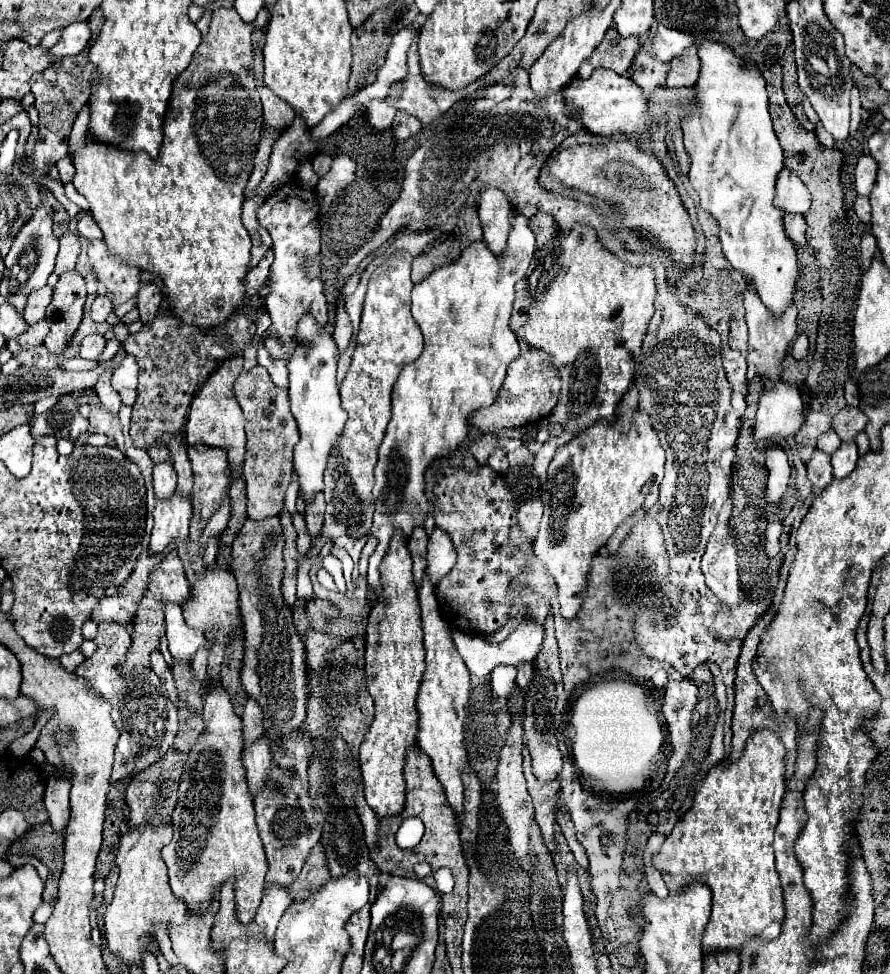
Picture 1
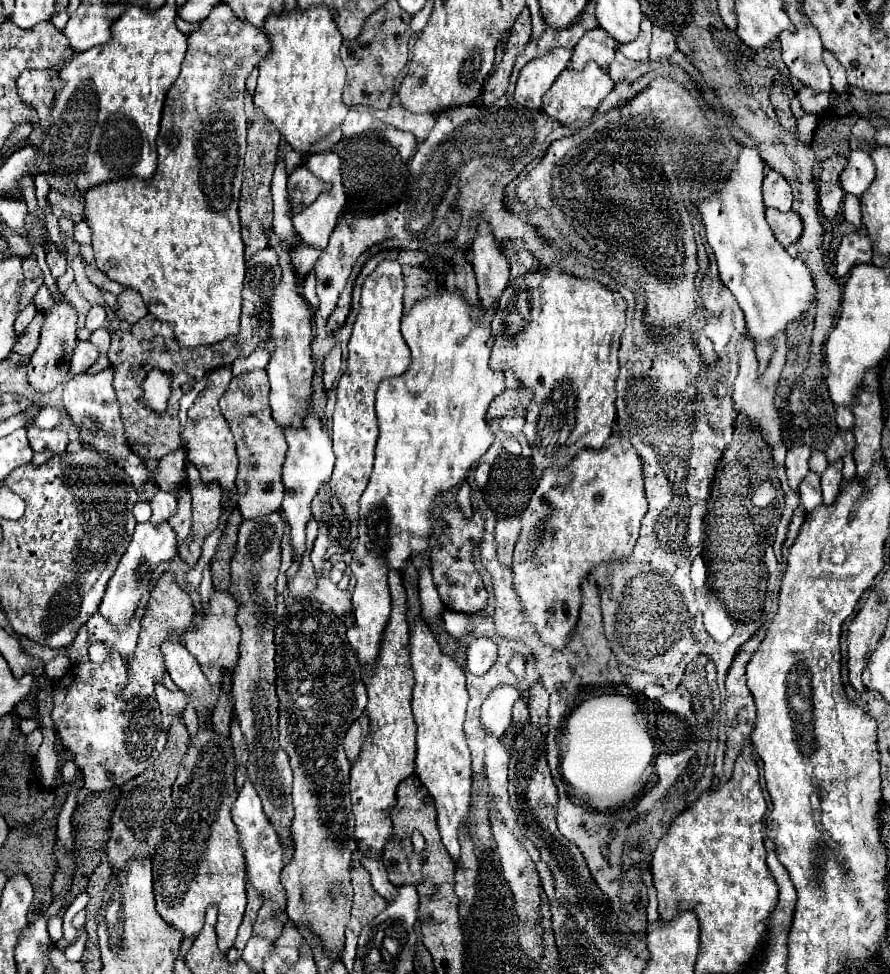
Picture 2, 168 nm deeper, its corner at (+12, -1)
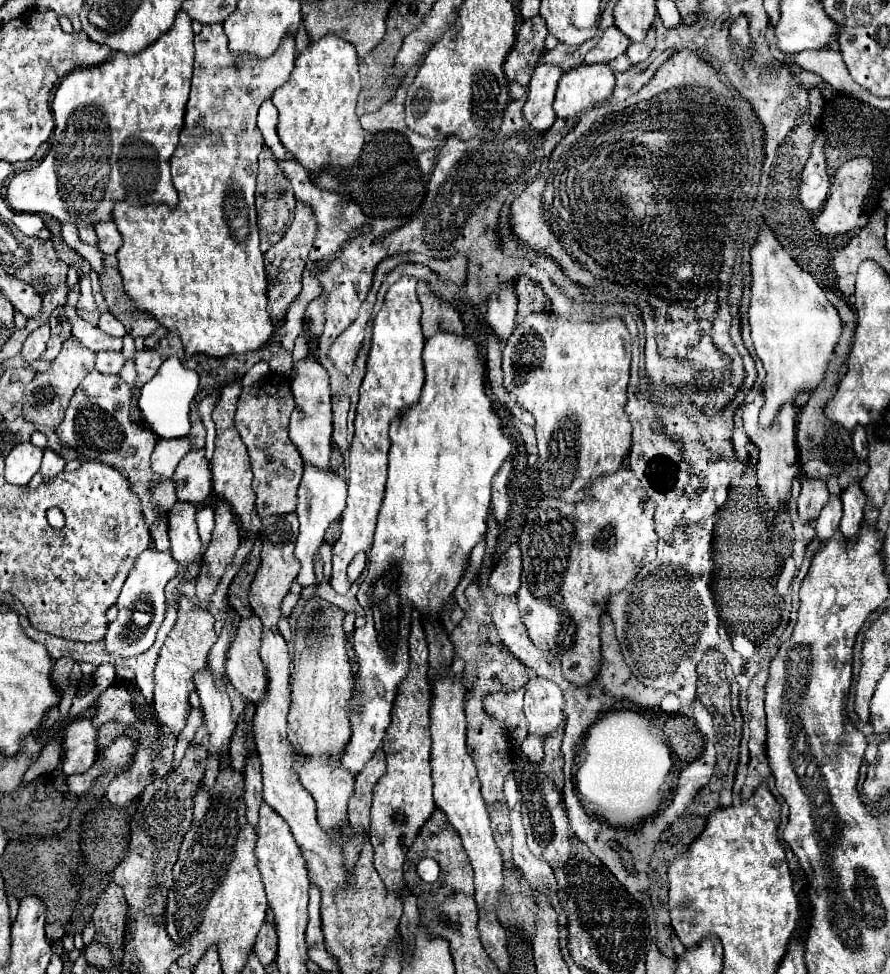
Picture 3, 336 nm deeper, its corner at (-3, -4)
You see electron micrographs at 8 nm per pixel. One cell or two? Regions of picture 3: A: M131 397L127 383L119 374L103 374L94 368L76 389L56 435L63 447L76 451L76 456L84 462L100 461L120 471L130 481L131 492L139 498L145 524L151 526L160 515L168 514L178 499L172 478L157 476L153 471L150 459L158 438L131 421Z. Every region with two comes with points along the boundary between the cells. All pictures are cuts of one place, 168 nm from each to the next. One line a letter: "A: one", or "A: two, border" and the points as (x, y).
A: one

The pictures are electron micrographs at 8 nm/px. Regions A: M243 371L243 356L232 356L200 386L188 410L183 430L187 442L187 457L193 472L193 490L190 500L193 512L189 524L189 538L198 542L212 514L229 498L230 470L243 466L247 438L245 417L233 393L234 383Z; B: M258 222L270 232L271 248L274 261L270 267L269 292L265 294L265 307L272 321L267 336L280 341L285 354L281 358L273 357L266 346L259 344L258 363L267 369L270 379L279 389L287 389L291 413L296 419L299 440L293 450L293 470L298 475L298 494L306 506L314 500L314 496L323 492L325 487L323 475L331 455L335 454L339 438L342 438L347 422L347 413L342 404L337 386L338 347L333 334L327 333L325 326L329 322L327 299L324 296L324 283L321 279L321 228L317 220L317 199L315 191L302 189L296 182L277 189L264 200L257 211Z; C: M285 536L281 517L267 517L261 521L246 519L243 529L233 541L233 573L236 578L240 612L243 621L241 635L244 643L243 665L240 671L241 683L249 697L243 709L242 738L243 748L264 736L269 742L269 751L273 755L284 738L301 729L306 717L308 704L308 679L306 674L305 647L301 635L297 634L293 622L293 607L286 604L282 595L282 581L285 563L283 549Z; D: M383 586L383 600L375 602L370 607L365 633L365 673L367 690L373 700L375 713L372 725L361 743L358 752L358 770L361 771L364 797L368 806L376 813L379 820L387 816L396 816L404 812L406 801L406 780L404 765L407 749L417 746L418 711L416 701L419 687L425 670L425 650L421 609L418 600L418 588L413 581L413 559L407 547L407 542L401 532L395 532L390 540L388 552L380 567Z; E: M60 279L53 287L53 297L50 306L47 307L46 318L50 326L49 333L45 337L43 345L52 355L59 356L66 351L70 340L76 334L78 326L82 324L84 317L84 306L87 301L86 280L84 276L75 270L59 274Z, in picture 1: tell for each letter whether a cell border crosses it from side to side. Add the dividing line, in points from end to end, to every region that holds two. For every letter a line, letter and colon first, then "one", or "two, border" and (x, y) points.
A: two, border (187, 446), (204, 445), (221, 448), (226, 454), (230, 469)
B: two, border (324, 328), (320, 327), (308, 313), (297, 323), (295, 348), (286, 363), (288, 389)
C: two, border (249, 698), (259, 707), (263, 735)
D: one
E: one

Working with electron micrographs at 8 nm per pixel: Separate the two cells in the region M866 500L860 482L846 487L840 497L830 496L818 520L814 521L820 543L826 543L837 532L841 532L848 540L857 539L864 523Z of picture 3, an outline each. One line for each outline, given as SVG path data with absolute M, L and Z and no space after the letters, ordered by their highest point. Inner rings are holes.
M860 482L852 483L850 487L842 490L840 498L843 505L840 532L848 540L857 539L864 523L867 500L865 493L861 490Z
M830 496L818 520L815 520L815 531L820 543L826 543L837 532L840 532L840 522L843 515L843 505L840 497Z

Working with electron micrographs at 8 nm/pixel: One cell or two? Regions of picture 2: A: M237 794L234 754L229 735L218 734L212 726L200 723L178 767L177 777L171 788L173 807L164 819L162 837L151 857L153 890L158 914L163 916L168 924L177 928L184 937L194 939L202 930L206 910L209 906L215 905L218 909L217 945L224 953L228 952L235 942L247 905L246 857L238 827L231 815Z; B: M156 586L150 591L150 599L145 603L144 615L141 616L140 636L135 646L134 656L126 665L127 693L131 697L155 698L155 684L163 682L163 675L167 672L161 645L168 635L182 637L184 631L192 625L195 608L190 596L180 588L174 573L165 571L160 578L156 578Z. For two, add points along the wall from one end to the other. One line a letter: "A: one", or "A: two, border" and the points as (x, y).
A: one
B: one

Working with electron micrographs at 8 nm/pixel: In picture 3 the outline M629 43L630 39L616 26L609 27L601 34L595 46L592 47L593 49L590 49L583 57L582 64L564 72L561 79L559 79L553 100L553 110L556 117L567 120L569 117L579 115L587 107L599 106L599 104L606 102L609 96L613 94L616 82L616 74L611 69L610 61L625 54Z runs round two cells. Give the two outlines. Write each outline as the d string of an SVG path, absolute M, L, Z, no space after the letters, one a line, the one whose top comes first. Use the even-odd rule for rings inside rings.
M616 26L609 27L598 38L593 49L590 49L583 57L583 61L589 65L594 63L607 63L616 59L620 55L625 54L630 39L622 33Z
M594 63L572 67L564 72L553 100L556 117L569 119L585 111L587 107L599 106L613 94L616 74L611 64Z

